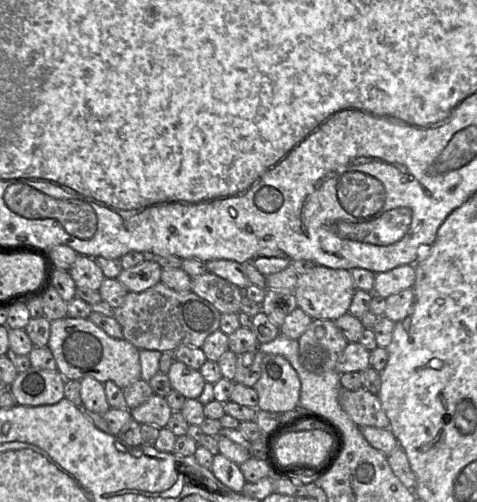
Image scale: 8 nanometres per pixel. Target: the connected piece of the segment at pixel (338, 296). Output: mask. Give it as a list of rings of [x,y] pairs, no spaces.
[[[316,265],[309,272],[299,275],[294,289],[298,307],[317,320],[336,320],[349,313],[355,292],[356,286],[350,270],[321,265]]]

